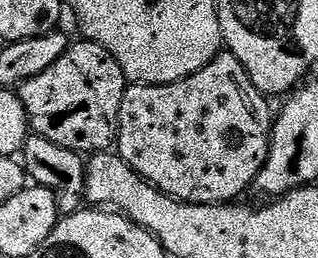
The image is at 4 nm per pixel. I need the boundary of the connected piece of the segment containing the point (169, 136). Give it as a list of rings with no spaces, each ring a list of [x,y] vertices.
[[[220,52],[207,66],[200,68],[200,72],[196,72],[184,80],[176,80],[172,84],[164,84],[163,86],[127,85],[122,107],[120,108],[120,116],[118,117],[116,153],[118,153],[138,175],[144,180],[151,182],[154,187],[161,190],[164,194],[171,194],[174,198],[183,200],[197,200],[201,206],[233,203],[235,200],[241,199],[238,197],[240,197],[245,190],[249,191],[251,187],[253,187],[256,176],[260,172],[260,168],[264,168],[266,157],[270,151],[272,110],[270,114],[270,106],[266,102],[269,102],[267,95],[259,92],[256,88],[256,84],[252,84],[248,72],[244,68],[244,64],[240,64],[240,60],[236,60],[234,54]]]

